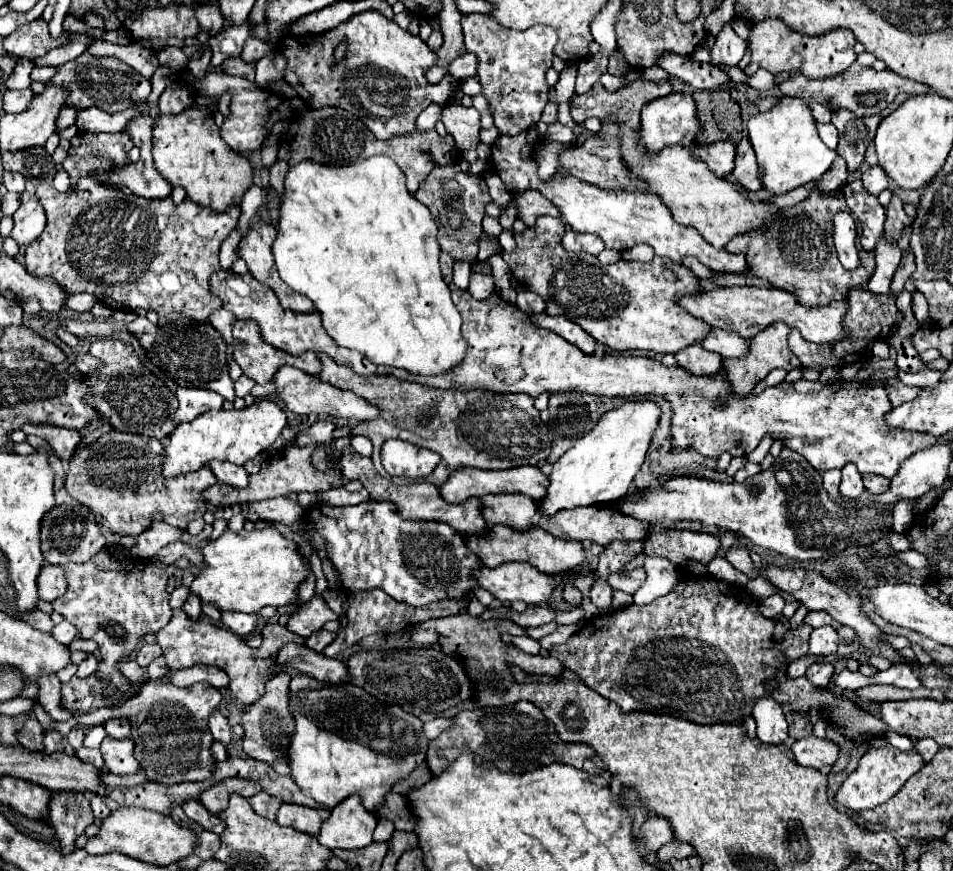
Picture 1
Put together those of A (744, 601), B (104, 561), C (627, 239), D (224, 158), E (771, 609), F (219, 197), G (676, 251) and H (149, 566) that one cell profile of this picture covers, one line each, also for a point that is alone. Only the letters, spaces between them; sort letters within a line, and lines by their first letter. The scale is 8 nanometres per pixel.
A
B H
C G
D F
E

